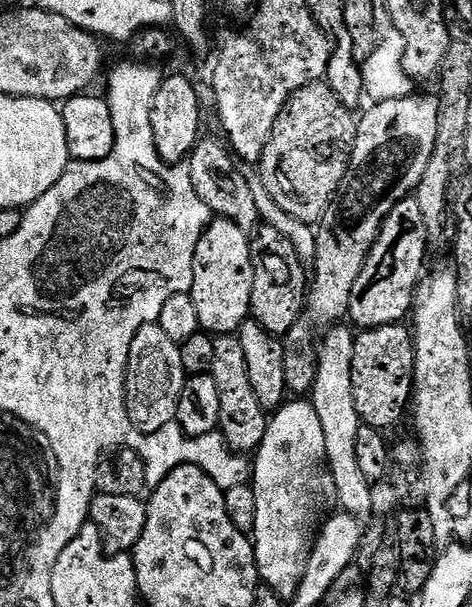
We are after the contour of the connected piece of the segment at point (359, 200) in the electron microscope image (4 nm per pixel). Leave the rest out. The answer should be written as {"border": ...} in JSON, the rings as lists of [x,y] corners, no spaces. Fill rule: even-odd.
{"border":[[[413,92],[406,98],[375,102],[360,118],[346,179],[316,226],[318,243],[312,263],[312,281],[308,286],[305,320],[298,321],[284,336],[284,376],[291,395],[306,396],[313,391],[320,345],[319,335],[314,335],[314,326],[330,328],[349,315],[350,290],[364,268],[388,212],[392,212],[398,202],[411,197],[420,180],[424,180],[424,172],[434,159],[434,147],[438,144],[439,105],[437,97]]]}

